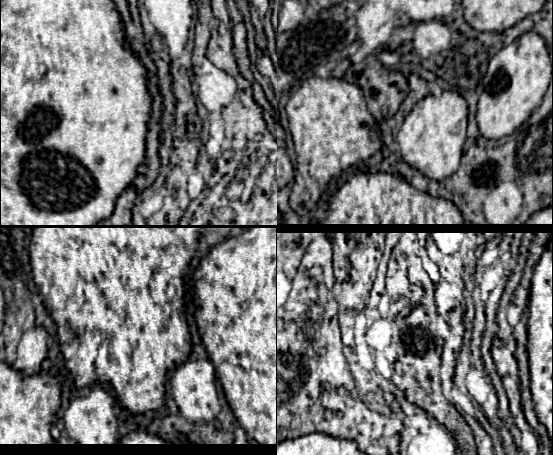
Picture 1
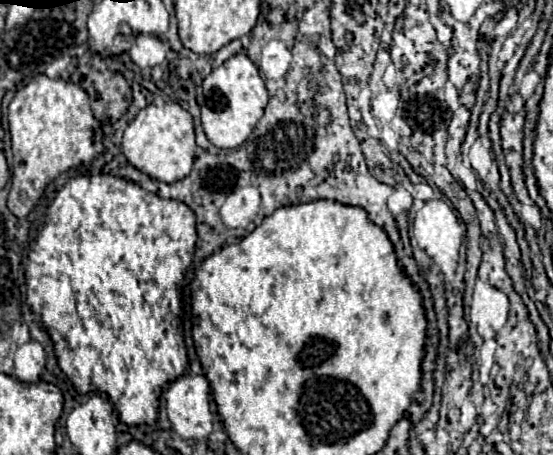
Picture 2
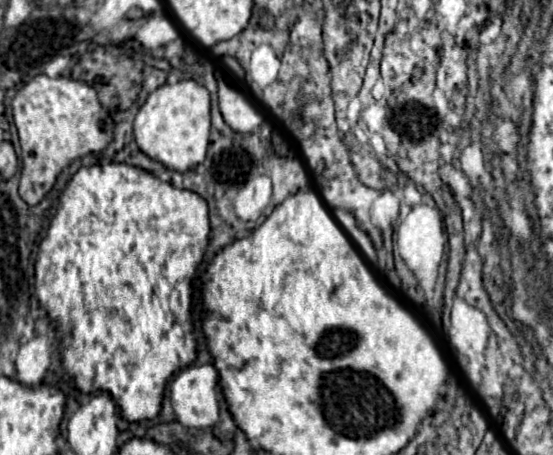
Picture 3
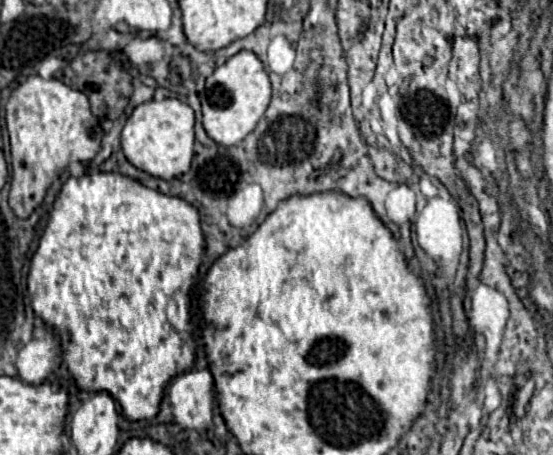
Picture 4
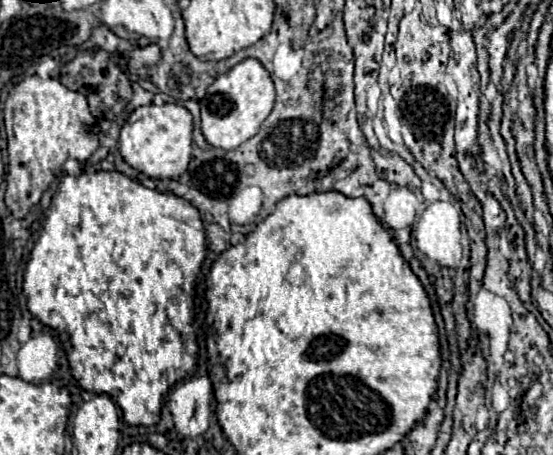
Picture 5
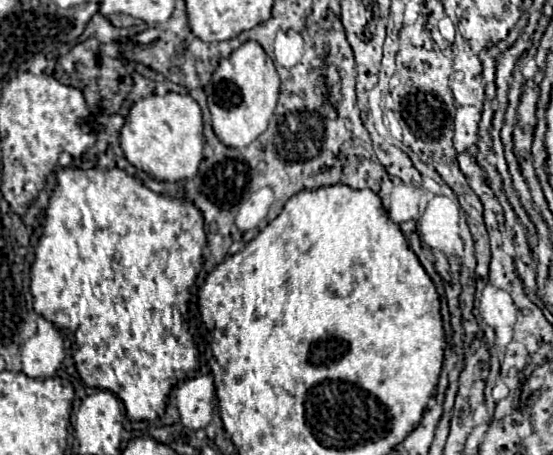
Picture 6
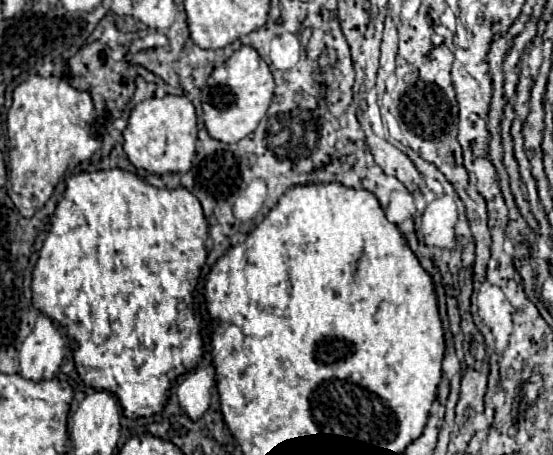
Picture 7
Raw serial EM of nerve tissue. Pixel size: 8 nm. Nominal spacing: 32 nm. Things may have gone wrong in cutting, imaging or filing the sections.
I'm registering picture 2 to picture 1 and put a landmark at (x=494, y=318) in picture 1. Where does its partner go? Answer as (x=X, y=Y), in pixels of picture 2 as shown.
(x=505, y=88)

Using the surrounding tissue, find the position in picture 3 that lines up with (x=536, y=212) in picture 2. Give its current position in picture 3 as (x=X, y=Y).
(x=523, y=221)

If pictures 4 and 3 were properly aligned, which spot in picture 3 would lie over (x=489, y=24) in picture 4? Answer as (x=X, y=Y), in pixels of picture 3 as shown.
(x=479, y=30)

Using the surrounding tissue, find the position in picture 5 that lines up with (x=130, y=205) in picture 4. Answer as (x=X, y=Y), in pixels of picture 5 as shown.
(x=127, y=205)

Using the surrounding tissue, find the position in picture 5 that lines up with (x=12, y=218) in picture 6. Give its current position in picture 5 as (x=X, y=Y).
(x=13, y=221)

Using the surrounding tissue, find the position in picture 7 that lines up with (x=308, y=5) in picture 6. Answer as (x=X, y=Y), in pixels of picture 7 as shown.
(x=304, y=9)

